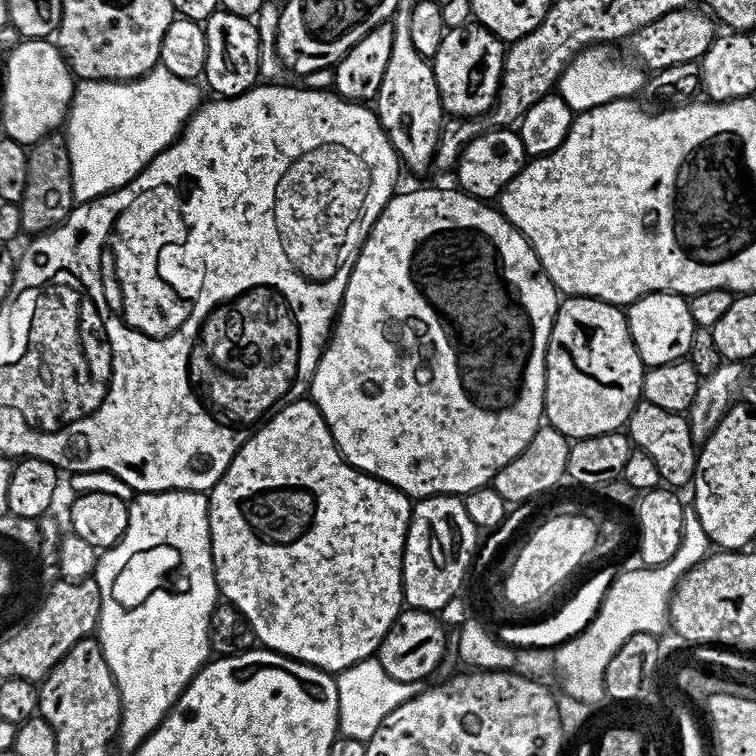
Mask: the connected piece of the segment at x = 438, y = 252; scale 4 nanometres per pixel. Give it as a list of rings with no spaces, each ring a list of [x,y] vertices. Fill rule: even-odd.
[[[452,188],[397,191],[372,221],[368,237],[352,261],[352,273],[344,291],[344,301],[340,303],[334,327],[321,351],[310,385],[310,399],[327,422],[336,448],[344,455],[344,459],[361,472],[369,472],[371,476],[385,480],[399,492],[405,492],[413,498],[463,493],[466,488],[464,459],[471,452],[480,452],[485,448],[490,459],[499,461],[505,455],[500,443],[507,436],[524,442],[541,427],[542,420],[537,414],[544,411],[544,363],[558,307],[557,290],[528,245],[528,239],[491,203]]]

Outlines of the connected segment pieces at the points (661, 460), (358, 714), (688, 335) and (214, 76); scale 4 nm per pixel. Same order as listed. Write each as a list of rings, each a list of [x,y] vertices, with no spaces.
[[[637,404],[628,419],[626,435],[639,451],[654,458],[654,466],[658,466],[661,481],[673,490],[680,490],[683,484],[684,487],[691,485],[692,477],[696,474],[698,444],[692,438],[687,419],[679,411],[660,404]]]
[[[369,658],[353,664],[335,677],[339,698],[339,733],[343,736],[367,742],[378,726],[397,709],[422,690],[414,680],[402,681],[386,674],[377,659]]]
[[[648,292],[627,305],[630,338],[638,350],[638,358],[649,369],[664,368],[680,360],[692,348],[698,327],[691,316],[691,306],[678,292]]]
[[[218,10],[212,16],[209,16],[205,21],[204,29],[206,40],[206,62],[204,63],[204,71],[202,73],[203,79],[208,79],[208,84],[213,88],[215,95],[220,98],[231,98],[243,91],[245,91],[246,86],[252,86],[257,83],[258,77],[260,76],[260,33],[261,29],[259,27],[255,28],[252,25],[253,21],[246,16],[239,16],[238,14],[234,14],[233,12],[226,12],[223,10]]]

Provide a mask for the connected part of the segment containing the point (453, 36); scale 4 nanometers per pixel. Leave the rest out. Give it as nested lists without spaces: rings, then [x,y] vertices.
[[[477,22],[460,24],[457,28],[449,27],[441,38],[437,54],[431,60],[432,73],[438,82],[438,94],[445,113],[452,118],[480,118],[496,103],[496,95],[500,92],[500,79],[504,73],[504,53],[506,44],[496,37],[491,30]]]

